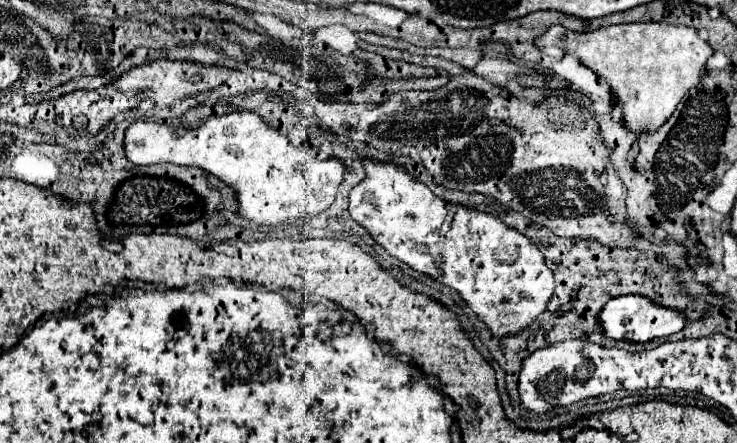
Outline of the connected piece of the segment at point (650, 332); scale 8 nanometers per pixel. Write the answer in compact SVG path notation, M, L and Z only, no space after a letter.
M620 295L610 299L598 317L608 337L634 341L634 343L646 343L654 337L668 337L686 327L686 317L678 309L656 305L656 301L648 301L646 297L640 297L640 295Z

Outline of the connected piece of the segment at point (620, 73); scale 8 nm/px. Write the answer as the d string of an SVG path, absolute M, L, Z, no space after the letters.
M628 23L610 25L596 31L568 31L562 25L552 25L536 39L538 47L556 45L564 53L576 55L584 65L606 79L618 101L624 103L624 123L630 131L652 131L660 127L676 109L680 99L698 85L706 59L712 47L700 39L694 27L668 23Z

